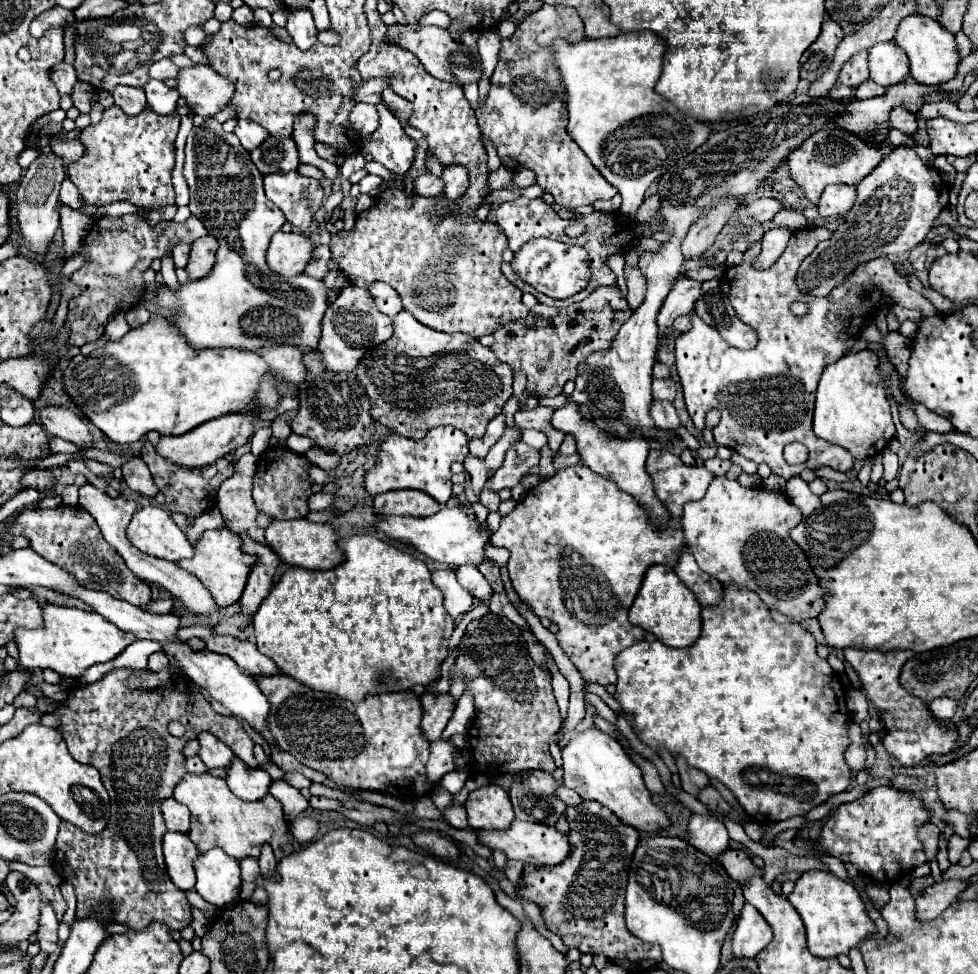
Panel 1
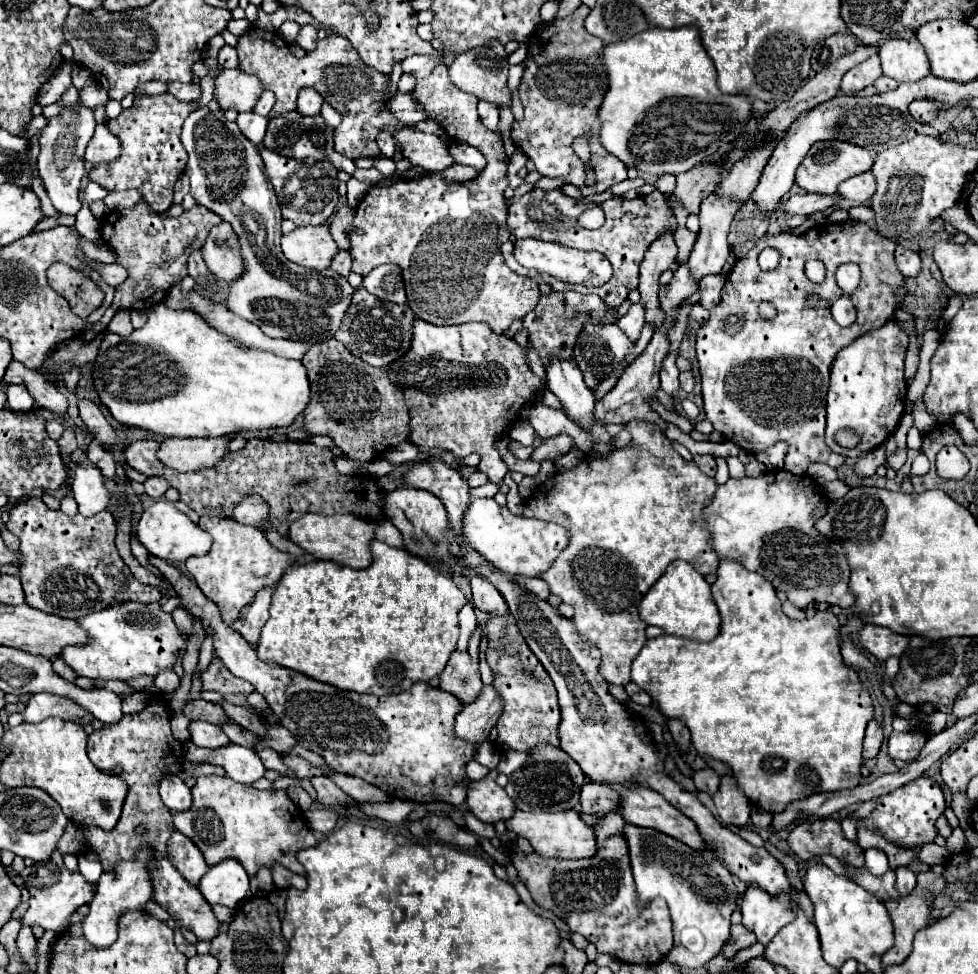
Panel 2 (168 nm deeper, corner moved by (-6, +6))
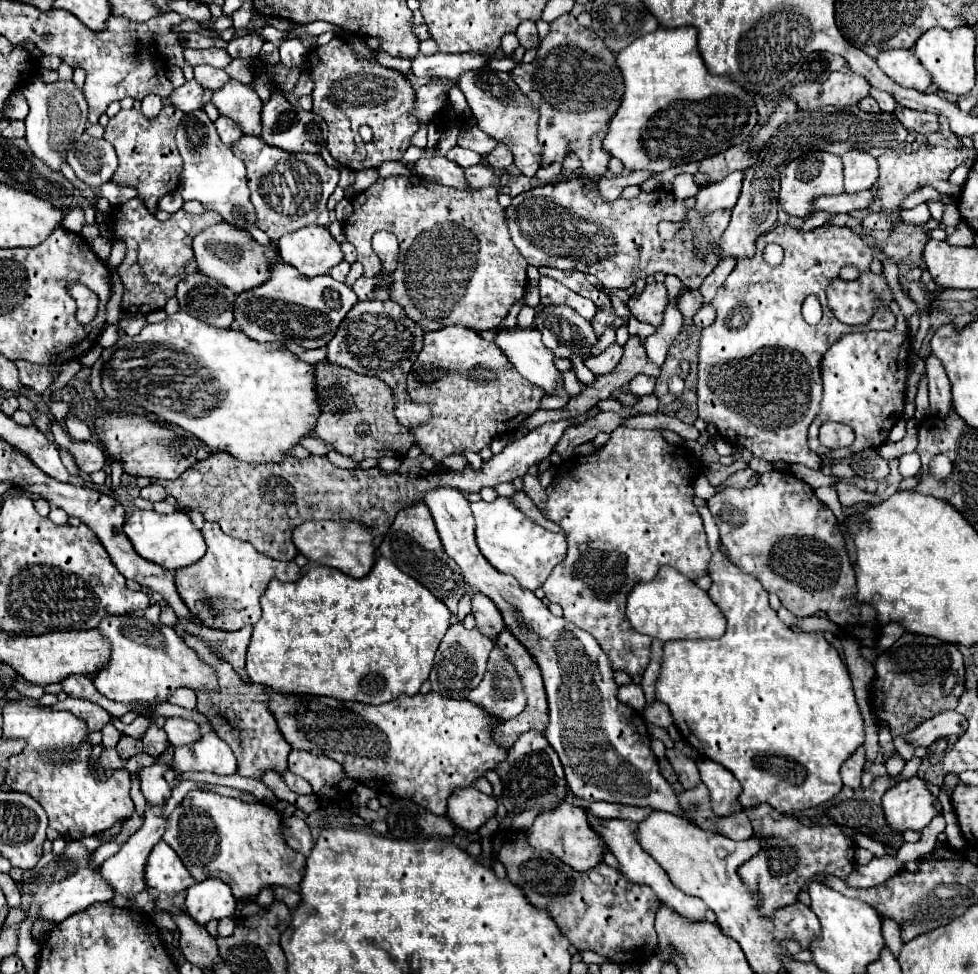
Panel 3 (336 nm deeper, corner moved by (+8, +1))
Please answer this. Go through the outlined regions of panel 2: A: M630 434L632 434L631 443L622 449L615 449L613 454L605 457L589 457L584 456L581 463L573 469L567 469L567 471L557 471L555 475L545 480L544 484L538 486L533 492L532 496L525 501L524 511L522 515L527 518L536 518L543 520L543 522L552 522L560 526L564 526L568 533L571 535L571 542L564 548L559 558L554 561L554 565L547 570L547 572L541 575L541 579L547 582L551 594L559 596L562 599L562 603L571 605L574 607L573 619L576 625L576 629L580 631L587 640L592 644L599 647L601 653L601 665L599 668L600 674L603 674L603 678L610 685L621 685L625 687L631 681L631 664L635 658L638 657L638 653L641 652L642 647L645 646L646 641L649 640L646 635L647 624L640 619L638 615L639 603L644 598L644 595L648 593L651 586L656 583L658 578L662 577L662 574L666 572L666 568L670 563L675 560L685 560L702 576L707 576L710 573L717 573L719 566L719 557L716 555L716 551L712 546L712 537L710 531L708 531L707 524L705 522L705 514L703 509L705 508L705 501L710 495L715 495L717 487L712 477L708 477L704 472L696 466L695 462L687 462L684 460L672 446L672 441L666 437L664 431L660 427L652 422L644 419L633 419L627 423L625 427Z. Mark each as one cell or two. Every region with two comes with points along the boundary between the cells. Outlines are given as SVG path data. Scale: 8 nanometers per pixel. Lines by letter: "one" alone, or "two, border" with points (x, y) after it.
A: one

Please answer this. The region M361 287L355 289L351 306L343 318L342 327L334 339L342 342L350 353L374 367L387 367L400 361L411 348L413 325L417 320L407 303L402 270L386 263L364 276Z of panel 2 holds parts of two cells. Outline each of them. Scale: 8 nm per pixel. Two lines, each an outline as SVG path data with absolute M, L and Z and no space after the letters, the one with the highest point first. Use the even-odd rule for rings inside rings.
M386 263L364 276L361 287L386 302L407 304L402 270L394 263Z
M364 287L355 289L351 306L343 318L342 327L336 332L334 339L342 342L350 353L374 367L387 367L400 361L411 348L413 325L417 320L410 306L386 302L367 292Z

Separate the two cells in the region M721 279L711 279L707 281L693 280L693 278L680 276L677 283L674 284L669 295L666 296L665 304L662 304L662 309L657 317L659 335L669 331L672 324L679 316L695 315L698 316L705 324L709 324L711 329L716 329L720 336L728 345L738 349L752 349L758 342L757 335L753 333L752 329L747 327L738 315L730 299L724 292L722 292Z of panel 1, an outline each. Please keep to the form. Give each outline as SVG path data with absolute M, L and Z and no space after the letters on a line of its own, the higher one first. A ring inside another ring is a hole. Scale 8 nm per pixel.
M680 276L674 284L657 317L659 335L669 331L679 316L692 315L694 303L701 294L703 281Z
M721 279L703 281L692 314L716 329L728 345L738 349L755 348L757 335L738 318L730 299L720 288L720 282Z

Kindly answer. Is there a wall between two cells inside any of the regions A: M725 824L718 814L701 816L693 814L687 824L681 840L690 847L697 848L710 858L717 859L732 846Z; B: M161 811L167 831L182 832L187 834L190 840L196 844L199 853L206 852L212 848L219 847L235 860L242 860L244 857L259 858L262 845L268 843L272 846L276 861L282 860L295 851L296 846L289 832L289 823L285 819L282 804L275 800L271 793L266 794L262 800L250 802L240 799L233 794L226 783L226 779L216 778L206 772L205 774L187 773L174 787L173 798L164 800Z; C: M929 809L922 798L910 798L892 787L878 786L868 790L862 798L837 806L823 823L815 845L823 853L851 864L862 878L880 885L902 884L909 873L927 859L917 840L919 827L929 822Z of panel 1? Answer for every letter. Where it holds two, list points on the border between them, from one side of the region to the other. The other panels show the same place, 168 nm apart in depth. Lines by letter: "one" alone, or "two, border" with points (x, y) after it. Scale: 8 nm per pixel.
A: one
B: two, border (173, 796), (187, 808), (191, 816), (187, 833)
C: one

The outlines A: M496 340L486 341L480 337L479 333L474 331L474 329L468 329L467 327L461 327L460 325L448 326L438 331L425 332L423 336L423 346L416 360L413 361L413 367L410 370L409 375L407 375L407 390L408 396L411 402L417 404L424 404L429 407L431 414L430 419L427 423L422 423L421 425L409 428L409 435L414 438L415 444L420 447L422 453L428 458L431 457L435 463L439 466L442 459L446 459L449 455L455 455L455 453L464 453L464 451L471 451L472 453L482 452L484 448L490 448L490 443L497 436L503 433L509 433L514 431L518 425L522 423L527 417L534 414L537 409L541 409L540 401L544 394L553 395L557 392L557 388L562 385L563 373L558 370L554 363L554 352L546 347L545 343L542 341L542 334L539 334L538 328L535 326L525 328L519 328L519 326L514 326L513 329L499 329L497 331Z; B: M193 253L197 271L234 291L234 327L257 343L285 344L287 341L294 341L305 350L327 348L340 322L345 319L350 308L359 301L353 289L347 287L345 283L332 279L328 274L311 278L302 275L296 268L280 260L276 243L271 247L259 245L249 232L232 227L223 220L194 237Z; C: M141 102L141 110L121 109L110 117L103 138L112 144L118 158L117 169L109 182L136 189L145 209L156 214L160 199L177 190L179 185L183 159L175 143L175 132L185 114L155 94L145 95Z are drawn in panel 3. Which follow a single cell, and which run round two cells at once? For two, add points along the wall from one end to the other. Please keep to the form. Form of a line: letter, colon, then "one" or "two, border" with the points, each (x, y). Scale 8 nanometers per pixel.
A: two, border (495, 341), (495, 344), (515, 369), (537, 385), (544, 393)
B: two, border (279, 260), (275, 259), (269, 265), (268, 275), (263, 282), (235, 294)
C: two, border (164, 103), (159, 113), (152, 117), (146, 116), (141, 110)

